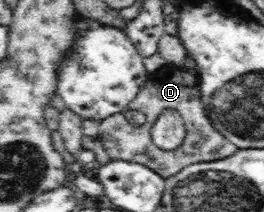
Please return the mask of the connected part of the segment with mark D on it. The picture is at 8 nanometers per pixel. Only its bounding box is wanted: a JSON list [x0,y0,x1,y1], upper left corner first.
[96,64,238,179]

